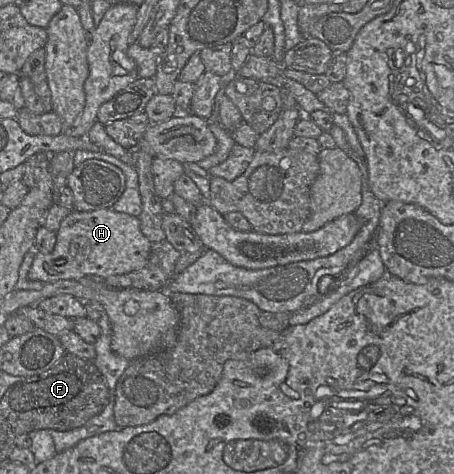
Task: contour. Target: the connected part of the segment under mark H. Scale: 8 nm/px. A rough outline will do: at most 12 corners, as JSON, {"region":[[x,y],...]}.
{"region":[[72,210],[28,278],[45,283],[142,269],[138,217]]}

